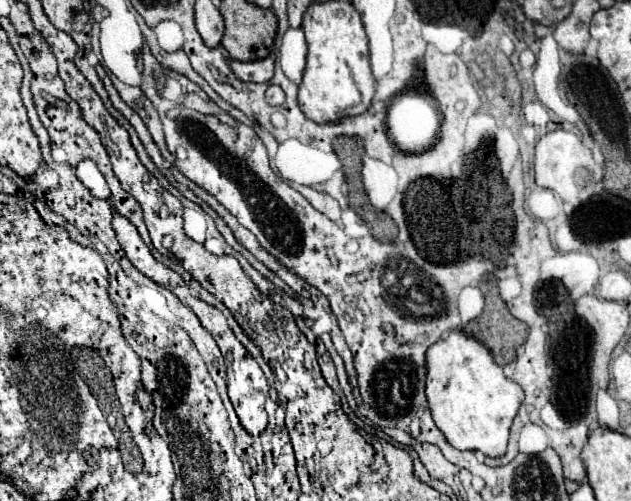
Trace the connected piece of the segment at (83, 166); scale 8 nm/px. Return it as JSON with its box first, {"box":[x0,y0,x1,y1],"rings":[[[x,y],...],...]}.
{"box":[76,159,110,199],"rings":[[[84,159],[78,163],[76,167],[76,177],[86,185],[86,189],[90,189],[90,193],[98,199],[106,199],[110,197],[110,189],[108,183],[104,181],[100,169],[94,165],[92,159]]]}

